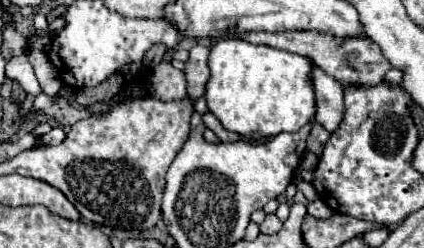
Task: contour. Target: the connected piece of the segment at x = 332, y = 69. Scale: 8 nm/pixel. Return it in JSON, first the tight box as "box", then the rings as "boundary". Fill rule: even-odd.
{"box":[227,31,391,87],"boundary":[[[283,31],[281,35],[269,35],[269,33],[241,35],[241,33],[235,33],[235,35],[227,35],[227,37],[243,37],[249,43],[269,45],[269,47],[293,51],[293,53],[299,53],[299,55],[309,55],[319,69],[323,69],[327,75],[335,77],[343,87],[379,85],[383,81],[385,71],[391,69],[389,63],[385,63],[385,57],[381,55],[381,49],[371,39],[365,39],[365,37],[361,37],[361,39],[355,39],[355,37],[333,39],[333,35],[321,35],[321,33],[315,33],[315,31]]]}

